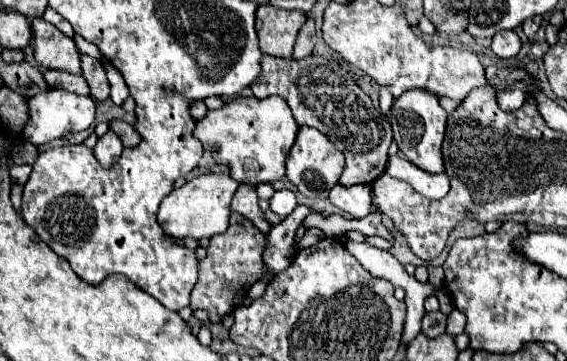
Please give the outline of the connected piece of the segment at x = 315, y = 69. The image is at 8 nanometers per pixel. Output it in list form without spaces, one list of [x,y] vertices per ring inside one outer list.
[[[310,55],[308,59],[276,59],[262,57],[262,71],[250,85],[254,97],[280,95],[298,125],[308,125],[324,133],[338,151],[346,157],[344,171],[340,175],[342,185],[372,183],[376,181],[388,161],[388,147],[392,143],[392,127],[380,109],[372,105],[372,99],[356,85],[344,67],[334,65],[322,55]]]

